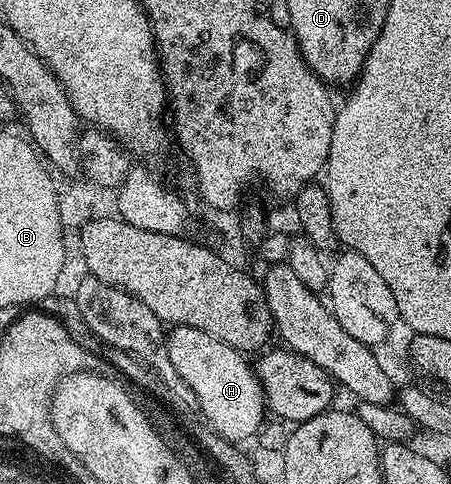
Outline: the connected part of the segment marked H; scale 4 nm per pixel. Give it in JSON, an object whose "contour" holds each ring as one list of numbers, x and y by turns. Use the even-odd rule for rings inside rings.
{"contour":[[175,325,166,334,168,359,180,374,180,379,192,387,192,395,198,400,196,409,206,416,206,421,228,441,249,442,262,428,268,417,266,396,258,382,257,372,237,349,212,339,208,331,196,327],[250,437,250,440,248,440]]}

